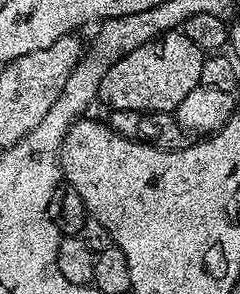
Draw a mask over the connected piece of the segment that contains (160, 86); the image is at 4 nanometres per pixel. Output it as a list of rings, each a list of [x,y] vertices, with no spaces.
[[[183,30],[164,32],[142,46],[131,48],[106,70],[98,85],[99,103],[109,104],[112,112],[138,110],[139,112],[171,112],[200,84],[205,53],[200,51]]]

